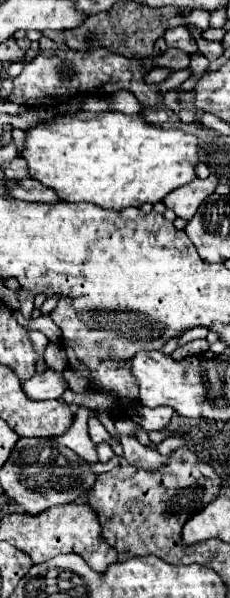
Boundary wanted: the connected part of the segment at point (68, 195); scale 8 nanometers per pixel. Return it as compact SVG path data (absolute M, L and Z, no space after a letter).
M119 111L75 113L31 127L27 131L23 157L31 177L55 189L63 201L85 201L103 209L121 211L127 207L141 207L143 203L159 203L169 191L197 179L195 167L199 163L199 143L195 135L179 129L163 129L161 125L147 123L141 115L125 115Z

